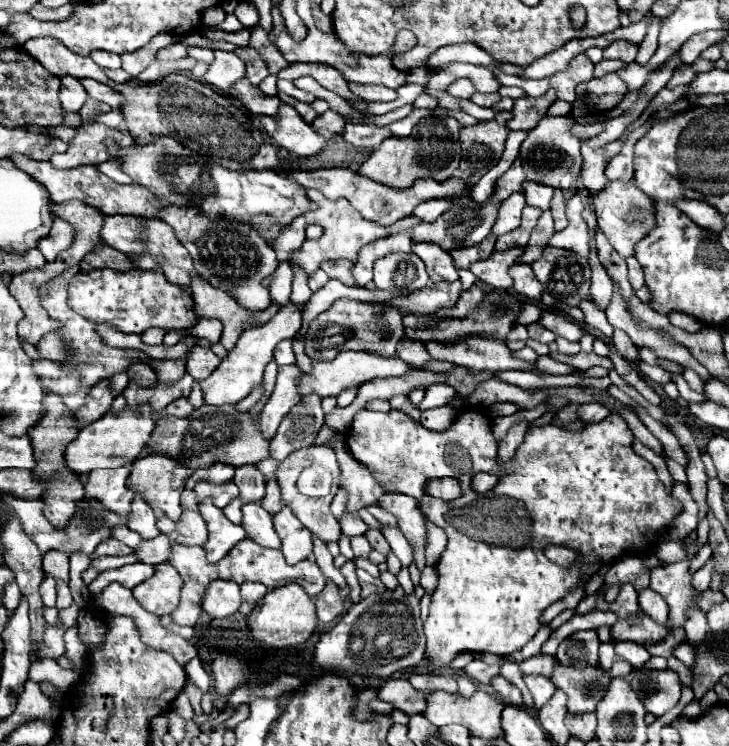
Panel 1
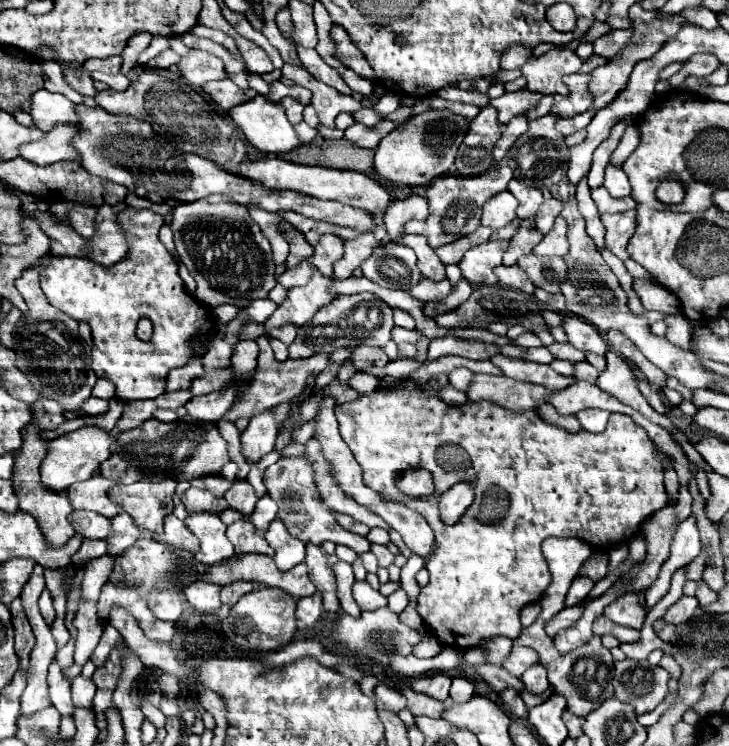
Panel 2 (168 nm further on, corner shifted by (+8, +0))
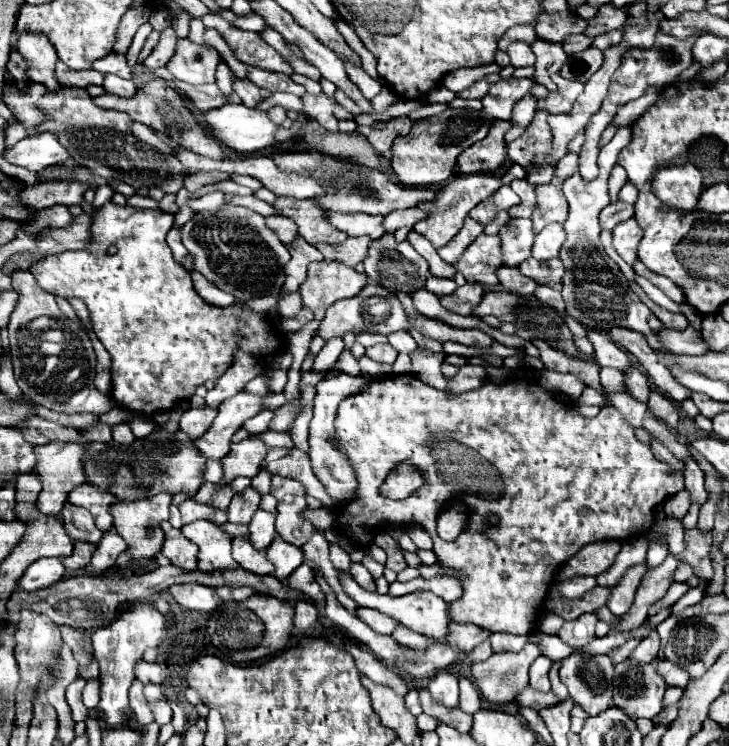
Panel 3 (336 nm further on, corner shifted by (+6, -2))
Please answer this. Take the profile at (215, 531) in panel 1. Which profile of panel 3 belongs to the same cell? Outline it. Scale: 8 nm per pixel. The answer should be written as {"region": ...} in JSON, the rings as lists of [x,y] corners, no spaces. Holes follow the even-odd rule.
{"region":[[[196,520],[192,524],[182,526],[182,534],[200,548],[200,552],[198,552],[198,570],[212,572],[212,570],[224,570],[224,568],[238,566],[232,558],[232,552],[230,552],[232,550],[232,538],[218,524],[214,524],[210,520]]]}

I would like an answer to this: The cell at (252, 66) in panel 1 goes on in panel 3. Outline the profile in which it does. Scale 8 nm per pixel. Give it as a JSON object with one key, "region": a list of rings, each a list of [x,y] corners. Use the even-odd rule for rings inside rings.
{"region":[[[192,18],[190,20],[190,34],[188,38],[200,46],[204,46],[204,24],[200,18]]]}

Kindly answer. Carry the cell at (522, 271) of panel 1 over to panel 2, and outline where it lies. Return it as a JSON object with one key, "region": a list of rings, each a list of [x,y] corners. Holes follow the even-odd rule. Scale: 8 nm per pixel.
{"region":[[[516,264],[514,266],[498,266],[496,276],[498,276],[502,286],[522,290],[526,294],[534,294],[534,284],[528,280],[524,270],[520,266],[516,266]]]}

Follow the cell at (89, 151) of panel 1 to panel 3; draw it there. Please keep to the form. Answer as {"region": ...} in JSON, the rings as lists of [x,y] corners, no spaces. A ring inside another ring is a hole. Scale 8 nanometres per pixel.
{"region":[[[36,132],[16,142],[10,150],[6,150],[4,158],[10,164],[22,166],[32,172],[40,172],[42,168],[50,164],[66,162],[70,154],[66,152],[66,148],[58,142],[58,138],[52,132]]]}

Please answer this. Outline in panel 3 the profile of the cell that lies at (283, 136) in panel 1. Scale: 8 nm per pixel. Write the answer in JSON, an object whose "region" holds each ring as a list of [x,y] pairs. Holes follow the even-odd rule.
{"region":[[[226,104],[222,108],[210,110],[204,114],[204,122],[210,128],[210,132],[226,146],[242,152],[242,154],[256,154],[268,146],[276,144],[276,132],[278,126],[270,120],[268,112],[258,108],[248,108],[244,104]]]}

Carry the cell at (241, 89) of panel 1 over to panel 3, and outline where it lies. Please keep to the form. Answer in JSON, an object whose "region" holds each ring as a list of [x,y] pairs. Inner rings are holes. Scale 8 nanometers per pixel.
{"region":[[[176,82],[176,90],[180,94],[186,94],[188,98],[192,98],[192,104],[202,112],[220,108],[228,102],[240,102],[240,96],[236,92],[232,92],[232,96],[224,96],[216,84],[202,84],[202,88],[194,88],[192,84]]]}

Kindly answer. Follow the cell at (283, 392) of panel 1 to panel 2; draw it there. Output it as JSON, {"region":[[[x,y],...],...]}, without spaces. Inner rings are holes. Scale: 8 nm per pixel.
{"region":[[[266,410],[254,416],[248,428],[240,434],[244,460],[248,464],[256,464],[264,454],[272,452],[276,434],[278,434],[278,424],[274,420],[274,410]]]}

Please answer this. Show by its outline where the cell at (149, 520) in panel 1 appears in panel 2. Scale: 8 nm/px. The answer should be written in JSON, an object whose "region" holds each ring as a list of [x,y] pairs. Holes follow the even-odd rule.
{"region":[[[120,512],[118,516],[114,516],[110,520],[110,526],[112,530],[110,530],[110,536],[106,538],[110,556],[122,554],[126,548],[130,548],[140,538],[140,530],[134,526],[132,518],[128,518],[126,512]]]}

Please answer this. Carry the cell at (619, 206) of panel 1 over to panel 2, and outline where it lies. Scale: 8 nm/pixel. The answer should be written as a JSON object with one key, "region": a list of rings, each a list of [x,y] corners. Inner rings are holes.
{"region":[[[628,210],[624,214],[602,214],[602,224],[606,226],[606,248],[620,260],[628,260],[626,244],[636,230],[636,212]]]}

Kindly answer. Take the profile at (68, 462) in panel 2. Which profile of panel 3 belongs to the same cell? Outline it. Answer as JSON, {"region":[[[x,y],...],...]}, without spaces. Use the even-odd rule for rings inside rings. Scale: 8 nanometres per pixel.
{"region":[[[48,442],[44,446],[34,446],[34,454],[36,454],[36,472],[40,474],[42,480],[42,492],[38,496],[38,508],[40,512],[52,516],[52,514],[60,514],[64,502],[68,500],[68,494],[72,488],[76,488],[78,484],[86,482],[86,474],[84,474],[84,454],[86,448],[82,444],[76,442]]]}

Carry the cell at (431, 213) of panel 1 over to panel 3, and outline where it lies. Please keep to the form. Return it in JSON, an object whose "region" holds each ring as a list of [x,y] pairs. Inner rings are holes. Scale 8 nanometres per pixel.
{"region":[[[418,206],[412,208],[404,208],[404,210],[394,210],[384,218],[384,228],[386,232],[390,232],[398,242],[404,242],[410,234],[410,230],[414,228],[416,222],[424,220],[428,214],[424,210],[420,210]]]}

